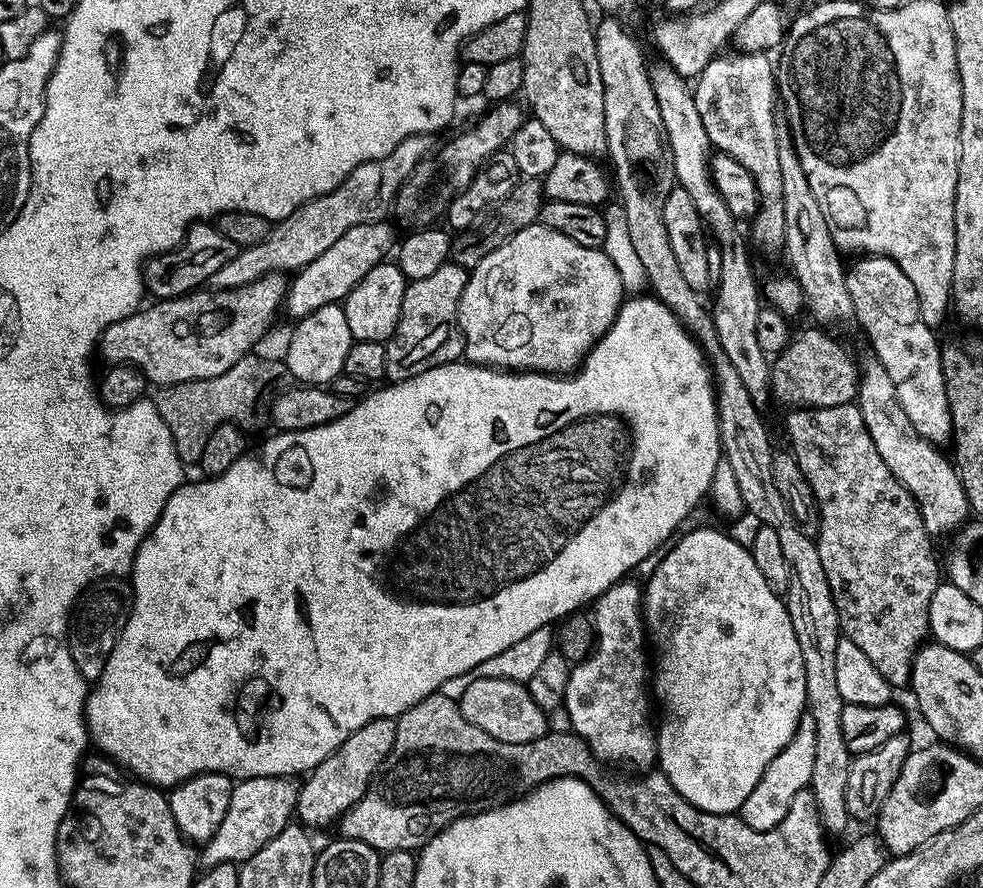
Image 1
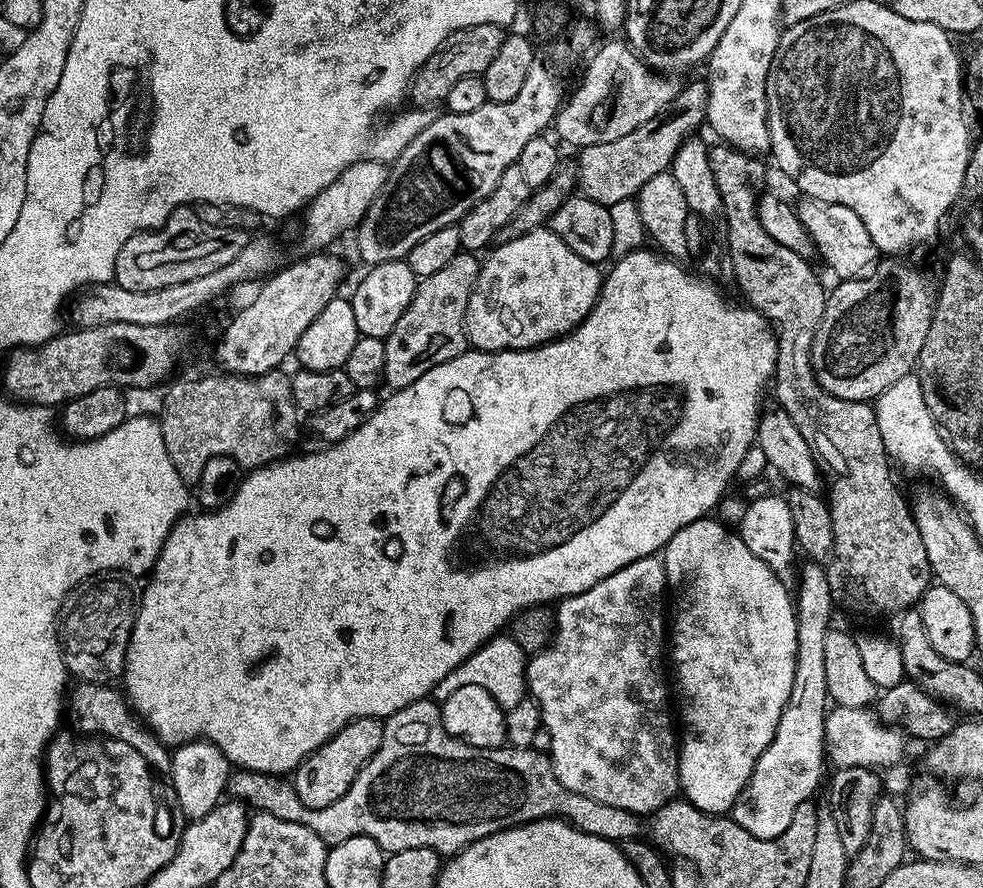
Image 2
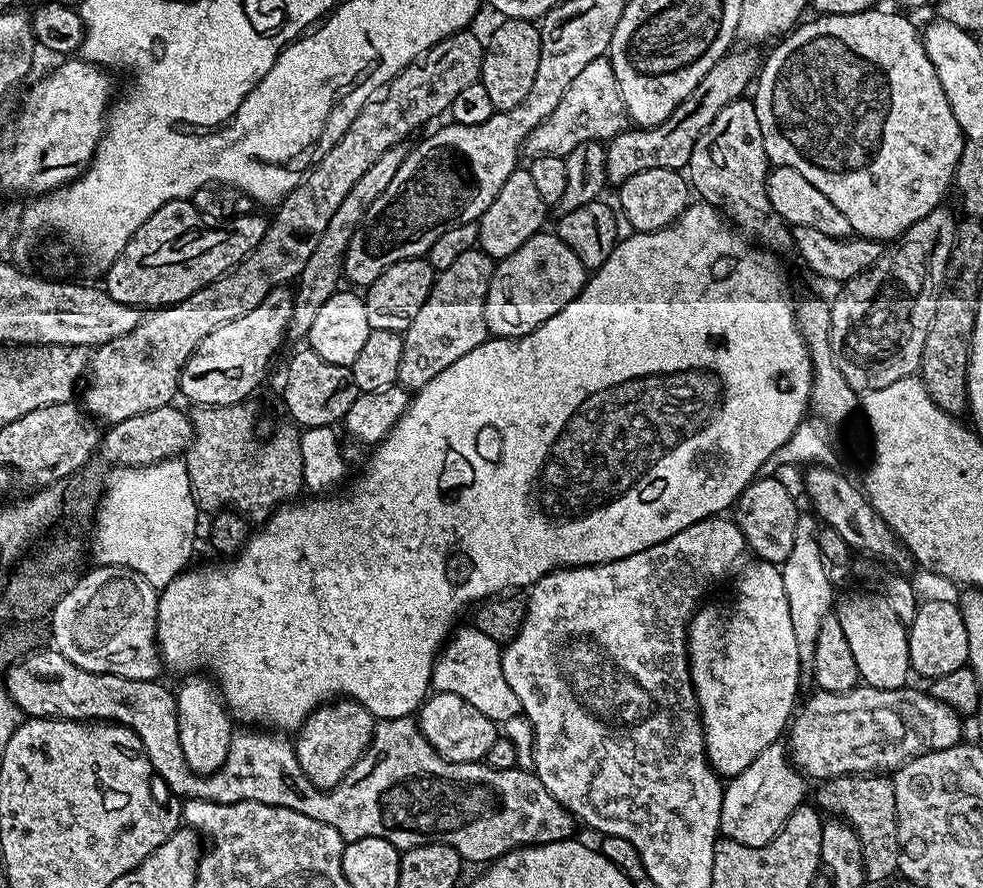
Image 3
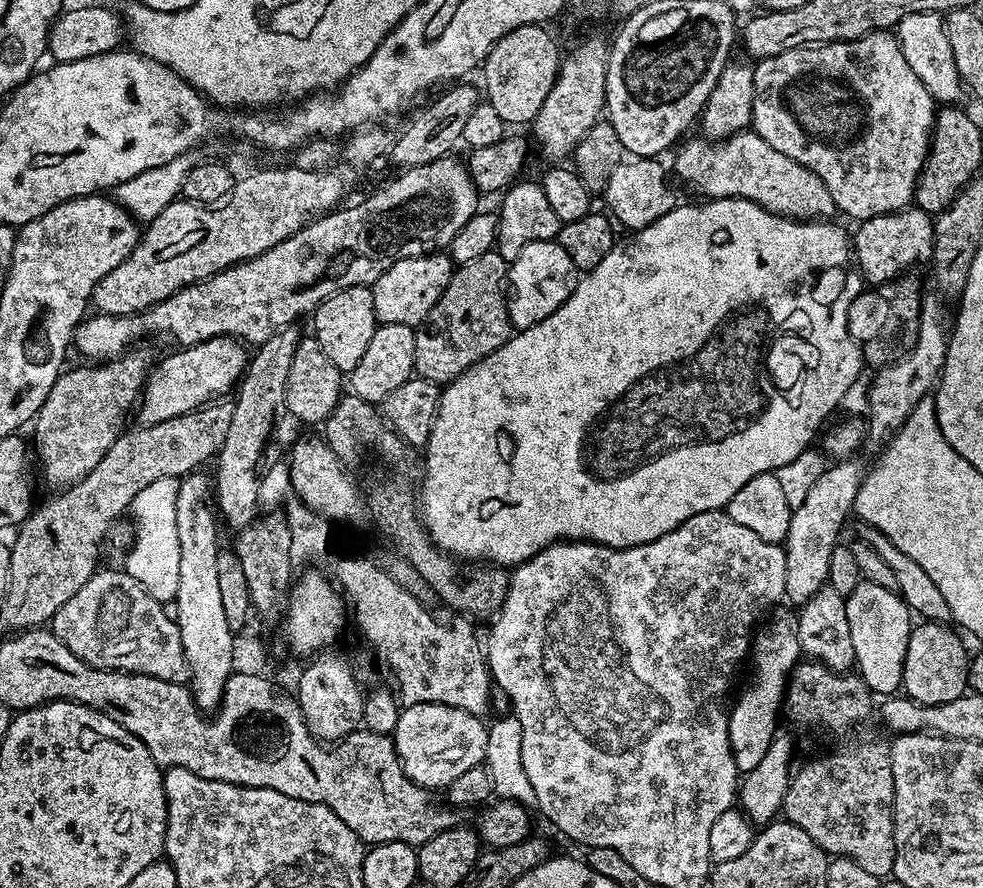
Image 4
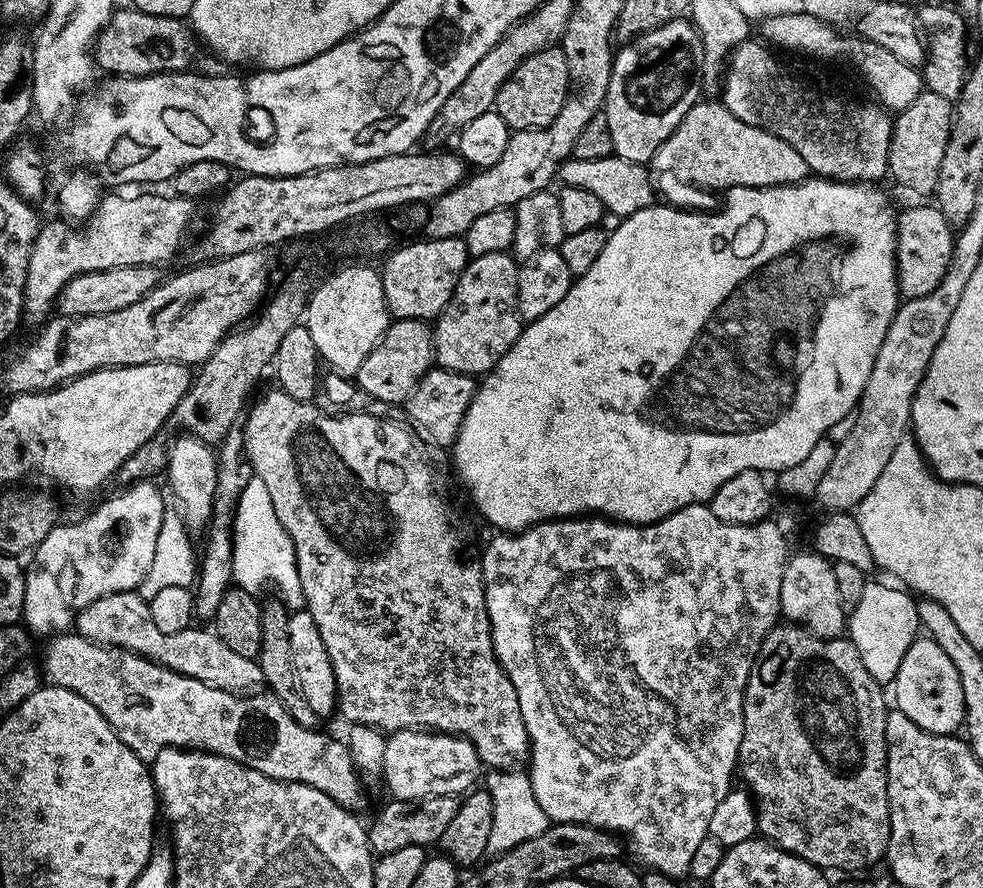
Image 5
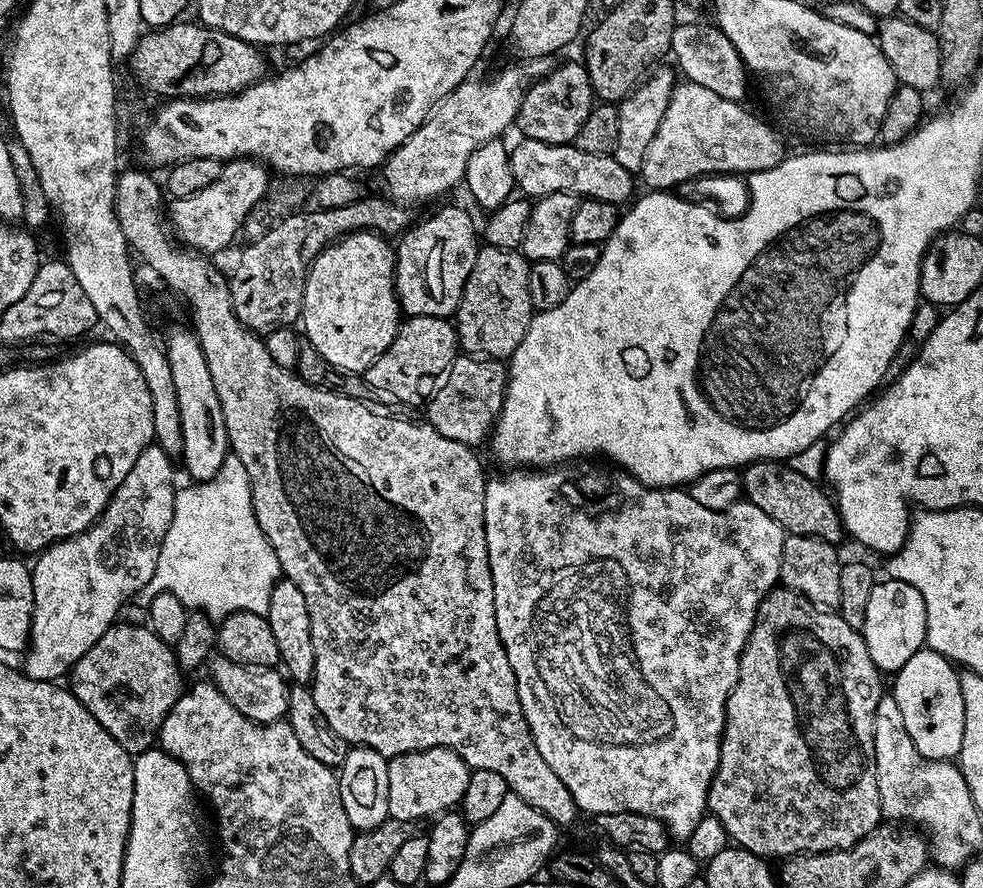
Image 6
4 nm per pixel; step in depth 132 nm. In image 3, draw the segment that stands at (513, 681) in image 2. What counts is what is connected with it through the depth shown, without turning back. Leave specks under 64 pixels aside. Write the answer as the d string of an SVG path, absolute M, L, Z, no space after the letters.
M474 626L462 628L445 643L437 656L436 665L432 667L431 687L437 692L458 694L465 704L474 706L474 710L493 722L512 720L516 715L519 717L522 712L520 700L514 690L510 690L510 682L506 682L500 672L502 645Z

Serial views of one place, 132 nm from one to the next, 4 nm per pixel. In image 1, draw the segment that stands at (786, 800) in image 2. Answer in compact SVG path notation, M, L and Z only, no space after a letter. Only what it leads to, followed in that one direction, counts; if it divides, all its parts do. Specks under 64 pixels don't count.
M806 714L798 722L794 738L790 738L788 745L778 754L778 758L774 758L774 762L766 766L766 774L762 774L758 786L754 786L754 790L750 790L750 798L742 802L738 815L746 822L746 826L750 826L756 832L765 832L774 830L780 825L782 818L786 818L790 802L794 802L794 794L805 791L811 785L814 774L815 739L814 718Z

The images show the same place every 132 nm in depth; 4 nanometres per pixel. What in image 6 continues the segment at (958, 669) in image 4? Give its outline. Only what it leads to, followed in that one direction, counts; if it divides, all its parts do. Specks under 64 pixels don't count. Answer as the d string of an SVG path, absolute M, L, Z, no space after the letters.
M930 647L919 648L895 673L896 685L890 694L902 710L906 733L910 734L918 754L928 760L955 761L962 750L962 730L966 710L962 710L962 686L957 665Z

